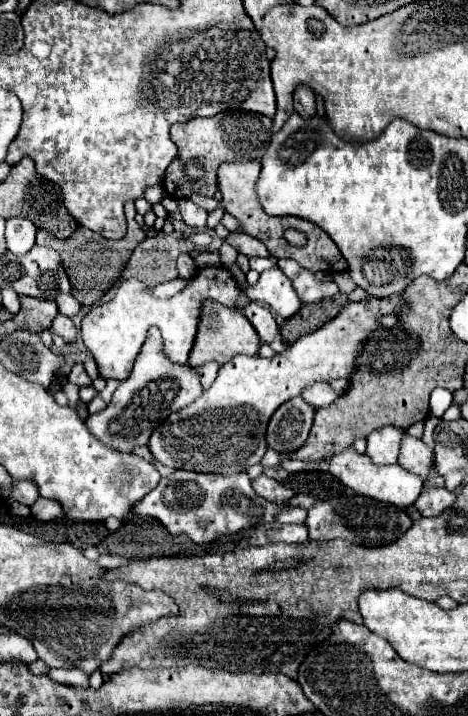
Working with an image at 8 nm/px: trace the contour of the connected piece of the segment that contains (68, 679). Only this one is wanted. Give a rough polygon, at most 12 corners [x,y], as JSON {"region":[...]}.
{"region":[[53,669],[49,677],[57,683],[87,687],[81,669]]}

